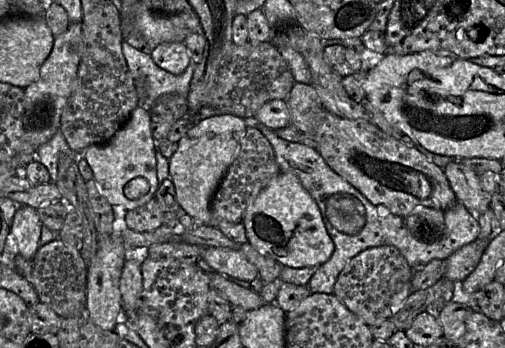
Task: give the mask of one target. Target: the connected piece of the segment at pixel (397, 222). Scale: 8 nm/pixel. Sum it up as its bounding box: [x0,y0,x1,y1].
[244,116,480,294]

